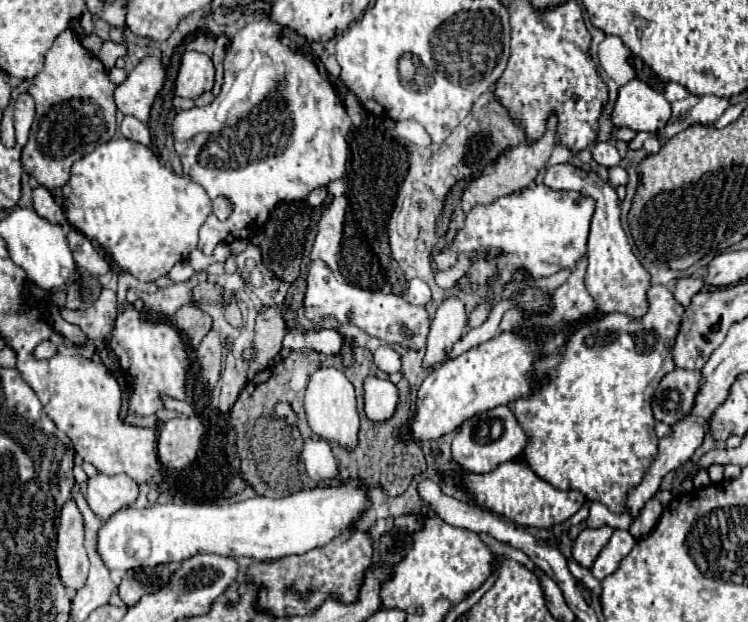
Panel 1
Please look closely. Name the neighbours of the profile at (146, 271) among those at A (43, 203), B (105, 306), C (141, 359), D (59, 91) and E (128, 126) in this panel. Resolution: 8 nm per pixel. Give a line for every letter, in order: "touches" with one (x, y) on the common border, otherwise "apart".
A: touches (66, 216)
B: apart
C: apart
D: touches (85, 155)
E: touches (135, 141)

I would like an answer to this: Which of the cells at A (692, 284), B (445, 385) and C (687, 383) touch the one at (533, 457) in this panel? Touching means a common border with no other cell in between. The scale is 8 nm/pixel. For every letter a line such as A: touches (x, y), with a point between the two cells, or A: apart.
A: touches (676, 299)
B: touches (534, 378)
C: touches (653, 394)

